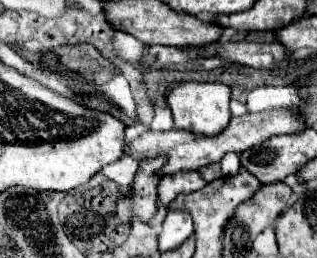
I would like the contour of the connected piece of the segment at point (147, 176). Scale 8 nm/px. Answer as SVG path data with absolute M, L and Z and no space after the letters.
M166 155L140 161L130 193L120 197L116 203L116 217L124 225L130 225L134 221L148 223L156 215L160 169L164 167L164 163Z

